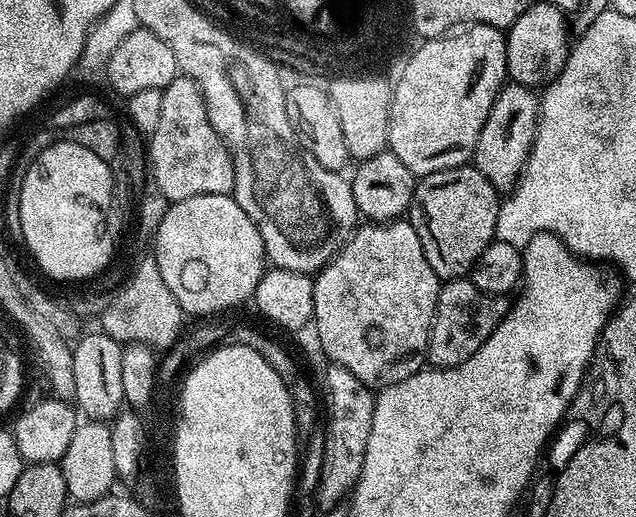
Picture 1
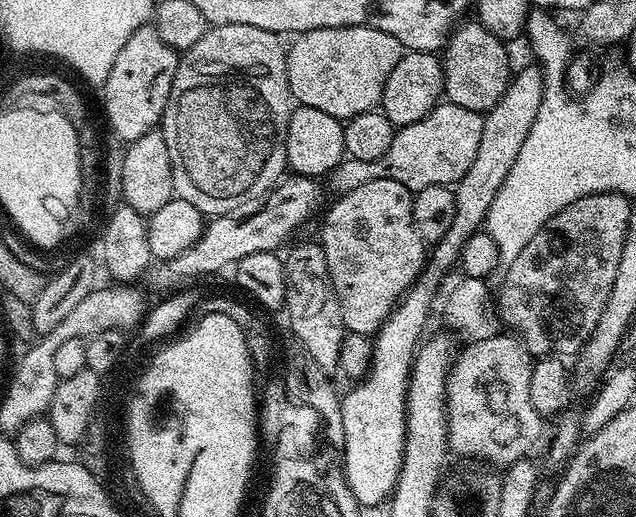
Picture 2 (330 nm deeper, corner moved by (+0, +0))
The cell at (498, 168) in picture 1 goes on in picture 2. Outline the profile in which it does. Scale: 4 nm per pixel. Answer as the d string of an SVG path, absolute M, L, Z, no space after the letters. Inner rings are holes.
M478 22L468 23L461 23L442 49L444 96L449 104L457 104L466 110L483 114L496 105L502 94L506 94L506 86L514 75L514 68L508 65L505 41L490 34L490 30Z

